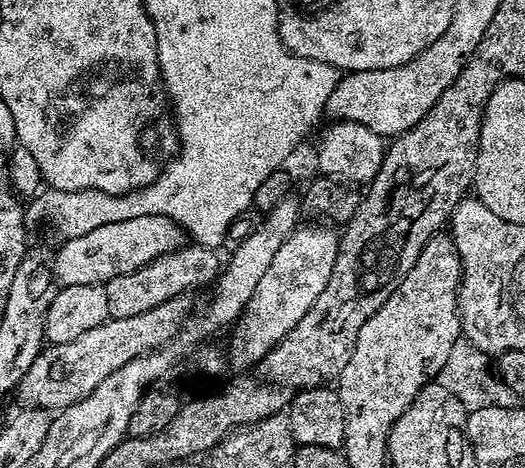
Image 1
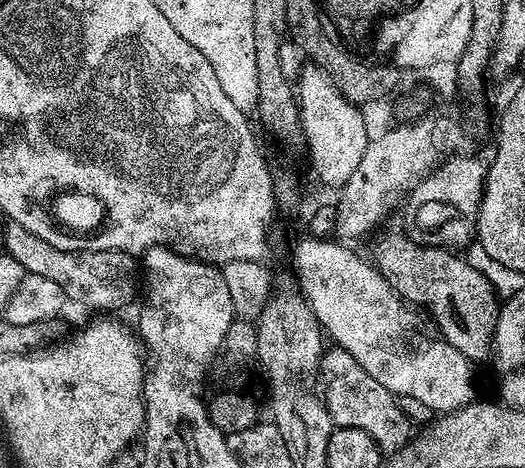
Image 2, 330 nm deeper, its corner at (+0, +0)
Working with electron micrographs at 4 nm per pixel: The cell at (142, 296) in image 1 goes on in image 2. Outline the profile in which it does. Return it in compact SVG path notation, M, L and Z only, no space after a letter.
M11 222L5 223L3 251L18 262L29 276L50 278L62 286L69 301L77 300L88 308L101 308L101 313L112 314L115 308L124 308L138 296L138 260L133 253L114 250L71 252L58 250L50 242L42 242L30 230Z

